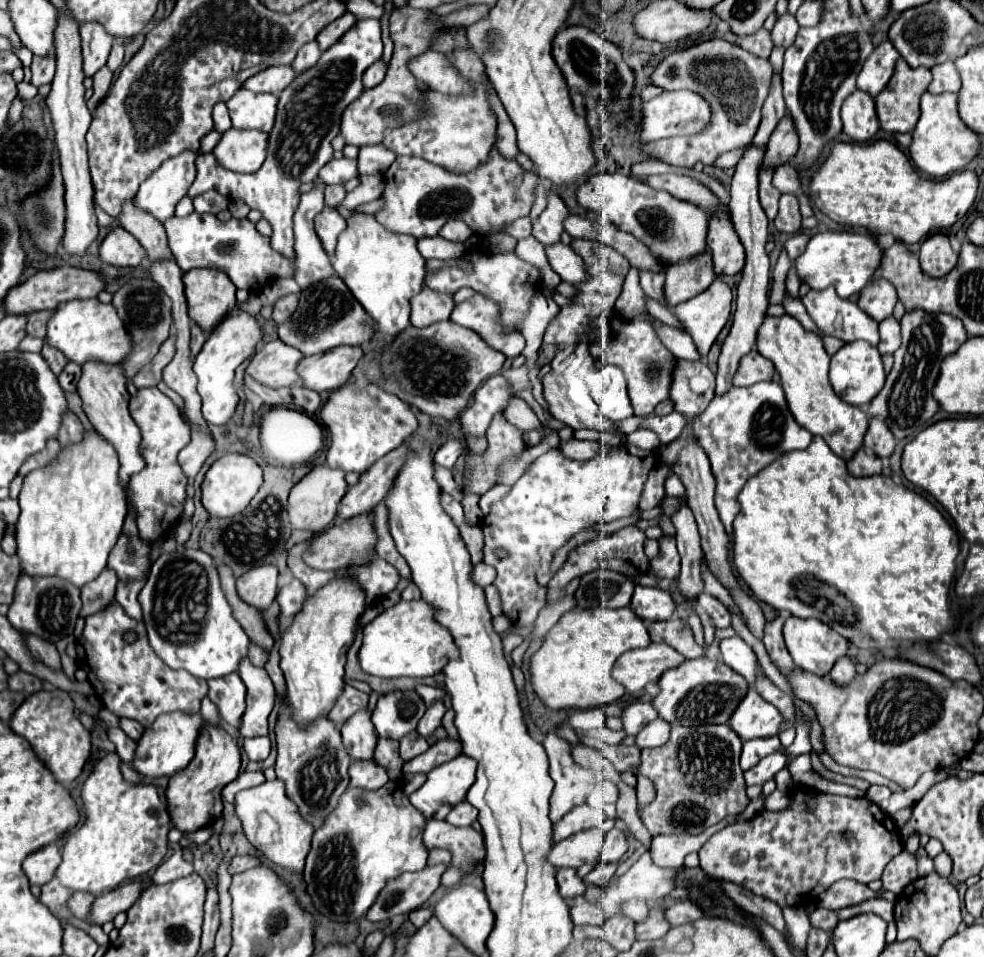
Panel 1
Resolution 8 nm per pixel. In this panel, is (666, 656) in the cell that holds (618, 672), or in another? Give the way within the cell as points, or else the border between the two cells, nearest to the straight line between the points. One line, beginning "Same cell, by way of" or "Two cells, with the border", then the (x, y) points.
Same cell, by way of (640, 655)

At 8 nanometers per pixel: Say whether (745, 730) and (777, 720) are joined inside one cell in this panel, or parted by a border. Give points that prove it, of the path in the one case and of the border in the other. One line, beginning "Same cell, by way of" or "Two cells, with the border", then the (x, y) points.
Same cell, by way of (759, 732)

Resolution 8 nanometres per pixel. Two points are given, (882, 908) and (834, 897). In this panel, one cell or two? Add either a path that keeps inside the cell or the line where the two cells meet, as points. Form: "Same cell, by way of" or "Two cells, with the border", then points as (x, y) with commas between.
Two cells, with the border (839, 912), (839, 910), (845, 909), (846, 907), (859, 905), (860, 903), (865, 903), (866, 901), (875, 898), (885, 899), (886, 901), (893, 902)

